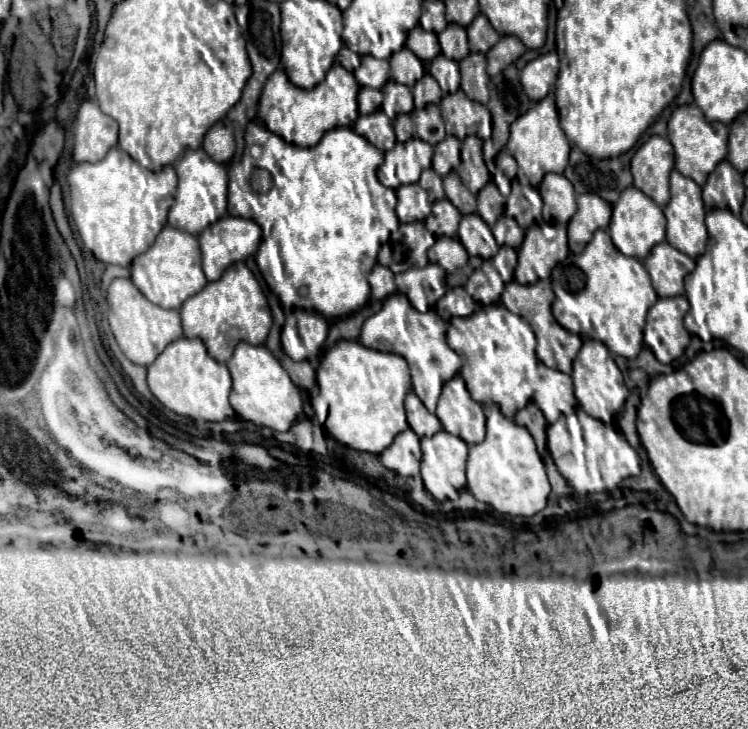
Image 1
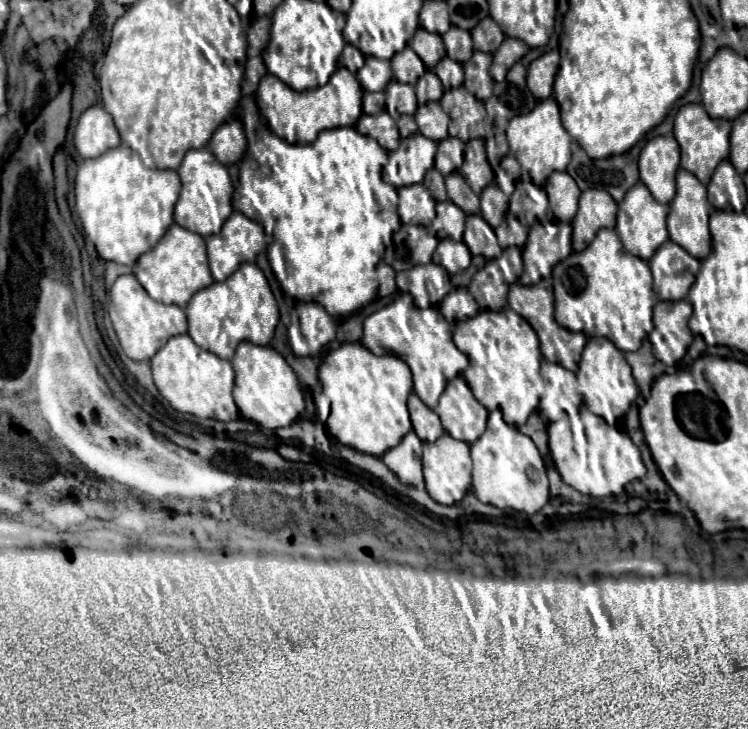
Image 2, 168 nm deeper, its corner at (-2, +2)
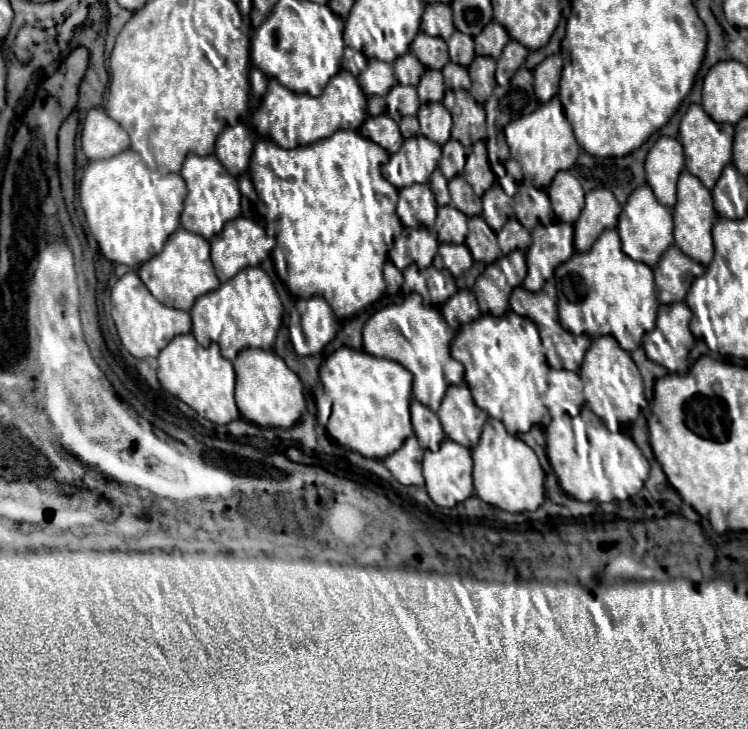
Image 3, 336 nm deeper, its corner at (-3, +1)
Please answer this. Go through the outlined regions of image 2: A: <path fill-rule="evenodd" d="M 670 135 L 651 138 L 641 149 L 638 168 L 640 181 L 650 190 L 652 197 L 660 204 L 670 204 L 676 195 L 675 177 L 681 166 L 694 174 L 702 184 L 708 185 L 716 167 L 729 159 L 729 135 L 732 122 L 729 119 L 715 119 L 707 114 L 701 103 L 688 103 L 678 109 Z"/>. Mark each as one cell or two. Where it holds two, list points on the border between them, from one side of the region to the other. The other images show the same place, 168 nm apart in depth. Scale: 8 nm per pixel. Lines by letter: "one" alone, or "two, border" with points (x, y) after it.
A: two, border (672, 134), (679, 146), (680, 165)

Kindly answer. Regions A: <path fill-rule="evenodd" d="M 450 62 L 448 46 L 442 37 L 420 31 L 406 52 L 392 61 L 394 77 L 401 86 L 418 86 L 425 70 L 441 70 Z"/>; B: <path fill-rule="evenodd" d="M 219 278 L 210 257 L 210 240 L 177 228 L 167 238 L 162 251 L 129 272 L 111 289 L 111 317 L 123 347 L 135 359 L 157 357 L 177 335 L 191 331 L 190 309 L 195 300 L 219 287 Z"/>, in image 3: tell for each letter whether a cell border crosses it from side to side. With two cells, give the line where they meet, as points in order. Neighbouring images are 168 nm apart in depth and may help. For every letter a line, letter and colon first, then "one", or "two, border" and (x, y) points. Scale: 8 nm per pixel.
A: two, border (409, 52), (419, 60), (426, 69)
B: two, border (134, 271), (144, 286), (160, 302), (169, 307), (188, 311)

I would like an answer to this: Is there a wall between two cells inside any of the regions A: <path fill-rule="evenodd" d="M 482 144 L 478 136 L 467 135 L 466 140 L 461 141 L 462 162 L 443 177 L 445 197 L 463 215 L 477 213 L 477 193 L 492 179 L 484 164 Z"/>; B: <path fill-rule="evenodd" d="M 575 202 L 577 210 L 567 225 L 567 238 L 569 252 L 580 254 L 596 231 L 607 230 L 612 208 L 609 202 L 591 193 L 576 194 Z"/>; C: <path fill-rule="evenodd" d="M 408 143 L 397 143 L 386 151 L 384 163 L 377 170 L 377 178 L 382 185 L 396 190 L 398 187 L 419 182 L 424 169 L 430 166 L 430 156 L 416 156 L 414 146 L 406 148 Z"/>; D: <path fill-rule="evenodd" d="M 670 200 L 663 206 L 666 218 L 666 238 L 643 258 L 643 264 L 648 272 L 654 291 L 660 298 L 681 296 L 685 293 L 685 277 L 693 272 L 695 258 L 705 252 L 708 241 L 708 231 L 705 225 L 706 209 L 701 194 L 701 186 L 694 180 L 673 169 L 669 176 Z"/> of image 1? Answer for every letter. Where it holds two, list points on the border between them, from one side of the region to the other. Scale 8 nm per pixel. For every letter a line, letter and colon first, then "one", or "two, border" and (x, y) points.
A: two, border (455, 171), (464, 185), (476, 195)
B: one
C: one
D: two, border (665, 241), (680, 250), (694, 259)

